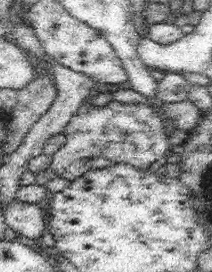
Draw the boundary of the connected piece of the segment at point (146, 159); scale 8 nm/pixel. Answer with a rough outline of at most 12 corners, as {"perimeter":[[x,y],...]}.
{"perimeter":[[85,102],[49,159],[76,180],[118,162],[149,170],[170,153],[144,103]]}

